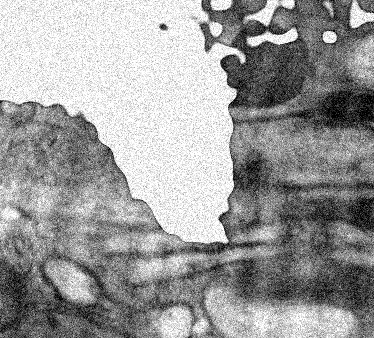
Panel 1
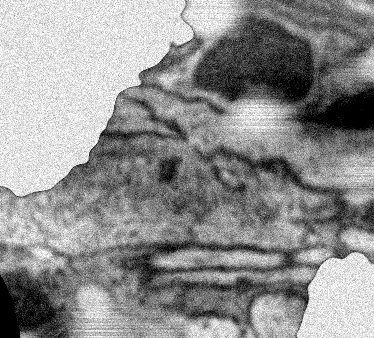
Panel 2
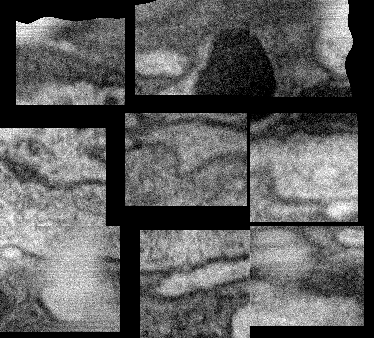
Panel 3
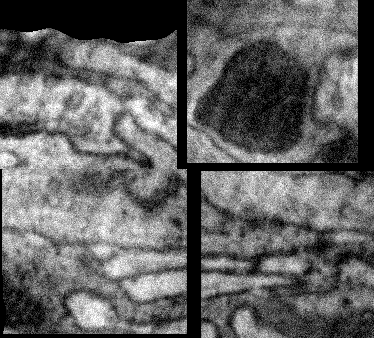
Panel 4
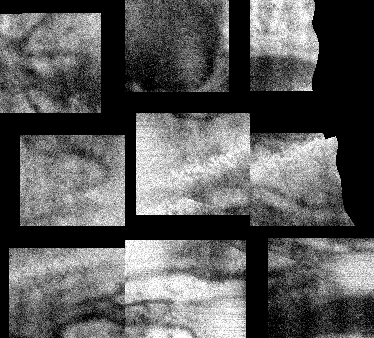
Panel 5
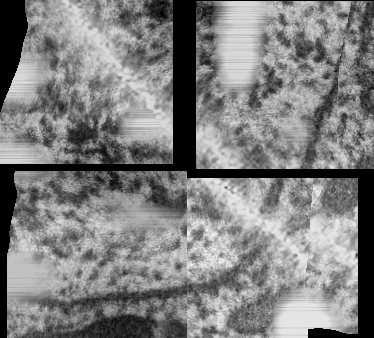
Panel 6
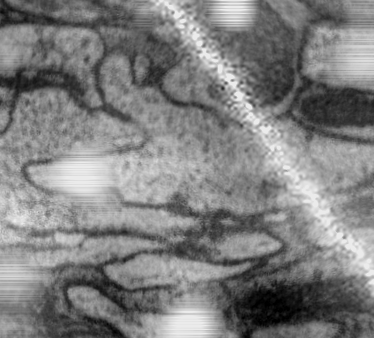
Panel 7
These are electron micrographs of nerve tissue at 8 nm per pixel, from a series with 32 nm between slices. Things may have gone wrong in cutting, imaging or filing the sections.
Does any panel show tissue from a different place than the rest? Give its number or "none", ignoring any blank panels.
6

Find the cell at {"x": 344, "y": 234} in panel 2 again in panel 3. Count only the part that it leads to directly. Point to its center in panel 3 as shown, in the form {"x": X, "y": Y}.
{"x": 352, "y": 238}

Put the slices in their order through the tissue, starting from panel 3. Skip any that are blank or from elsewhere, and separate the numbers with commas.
3, 2, 1, 4, 5, 7

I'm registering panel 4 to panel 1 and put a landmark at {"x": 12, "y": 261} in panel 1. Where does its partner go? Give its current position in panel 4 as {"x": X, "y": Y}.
{"x": 34, "y": 292}

